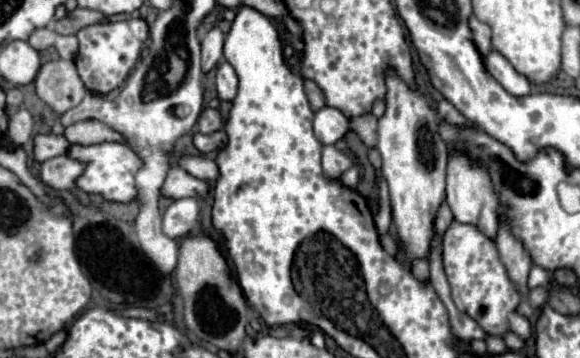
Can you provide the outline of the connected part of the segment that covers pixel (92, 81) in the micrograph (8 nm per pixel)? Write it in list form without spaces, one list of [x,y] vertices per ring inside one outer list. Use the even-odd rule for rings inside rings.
[[[131,18],[127,22],[95,24],[95,26],[87,26],[85,30],[79,30],[77,32],[79,52],[75,56],[75,64],[87,90],[105,96],[107,92],[117,88],[125,80],[127,72],[135,66],[147,36],[149,36],[147,22],[141,18]]]

